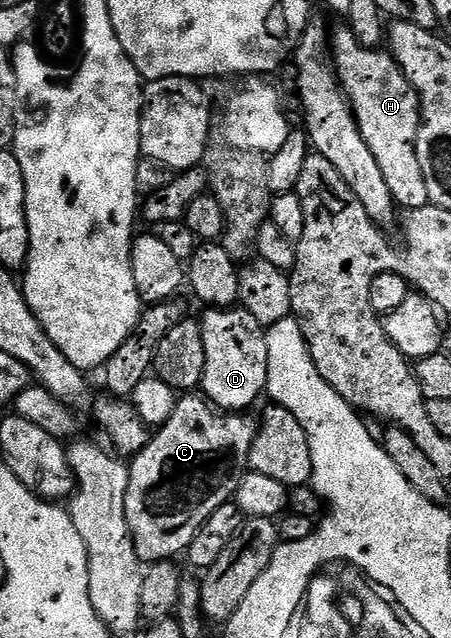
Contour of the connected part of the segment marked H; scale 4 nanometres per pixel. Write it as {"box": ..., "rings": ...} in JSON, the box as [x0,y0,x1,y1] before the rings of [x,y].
{"box":[332,26,430,209],"rings":[[[349,26],[333,29],[332,32],[332,64],[340,81],[340,87],[346,93],[354,109],[354,121],[358,124],[364,142],[372,150],[372,158],[376,158],[376,166],[380,166],[380,174],[384,174],[384,182],[388,182],[388,190],[392,190],[395,205],[403,209],[422,208],[430,203],[428,185],[424,182],[424,170],[420,170],[420,162],[416,154],[418,131],[422,125],[422,103],[416,89],[410,86],[402,67],[394,60],[389,51],[366,48],[357,40],[356,34]]]}

